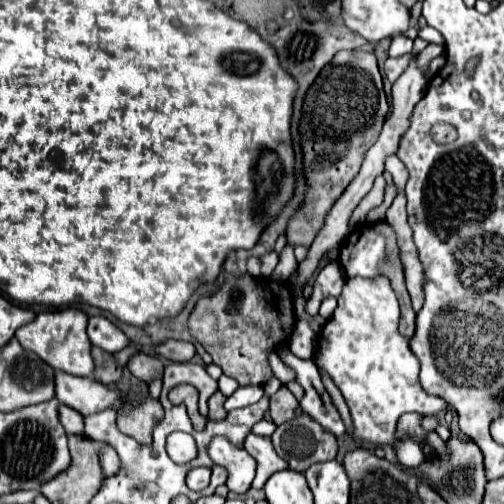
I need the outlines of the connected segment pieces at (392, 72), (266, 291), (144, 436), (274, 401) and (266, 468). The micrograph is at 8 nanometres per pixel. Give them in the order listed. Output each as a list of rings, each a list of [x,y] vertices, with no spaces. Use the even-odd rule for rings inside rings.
[[[405,54],[401,58],[387,58],[387,62],[385,62],[385,74],[387,74],[389,82],[395,82],[401,76],[401,72],[407,68],[409,60],[411,60],[411,54]]]
[[[243,274],[241,278],[229,276],[219,292],[209,298],[201,298],[189,316],[191,336],[203,344],[213,362],[221,366],[223,374],[235,378],[239,386],[263,386],[273,376],[267,364],[267,352],[287,340],[293,326],[295,314],[287,286],[275,284],[275,288],[267,288],[249,274]]]
[[[151,396],[139,404],[123,404],[119,410],[119,430],[143,444],[151,444],[151,430],[163,418],[163,406]]]
[[[281,386],[279,390],[277,390],[277,394],[273,394],[271,398],[269,398],[269,414],[271,414],[271,420],[275,422],[275,424],[283,424],[283,422],[289,422],[289,420],[293,420],[295,416],[301,416],[303,412],[299,410],[299,402],[297,402],[297,398],[285,388],[285,386]]]
[[[249,434],[245,438],[243,446],[257,460],[257,476],[253,480],[253,488],[261,488],[269,480],[271,474],[287,468],[287,462],[277,456],[277,452],[275,452],[275,448],[273,448],[269,438]]]

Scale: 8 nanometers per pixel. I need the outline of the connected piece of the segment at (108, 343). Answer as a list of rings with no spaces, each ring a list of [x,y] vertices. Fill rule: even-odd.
[[[103,316],[89,318],[87,334],[89,334],[89,340],[91,340],[93,346],[99,346],[99,348],[103,348],[105,352],[111,352],[111,354],[123,350],[129,344],[127,336],[113,322],[109,322]]]

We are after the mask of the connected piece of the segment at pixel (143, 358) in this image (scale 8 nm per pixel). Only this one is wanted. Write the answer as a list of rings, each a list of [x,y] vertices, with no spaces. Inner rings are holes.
[[[137,352],[129,362],[127,368],[133,376],[137,376],[143,382],[149,382],[155,376],[163,376],[163,362],[157,356],[149,356],[145,352]]]

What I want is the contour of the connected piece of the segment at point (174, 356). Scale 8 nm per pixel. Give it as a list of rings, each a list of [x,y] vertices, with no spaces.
[[[167,340],[157,346],[157,354],[171,362],[189,362],[195,356],[195,346],[191,342]]]

